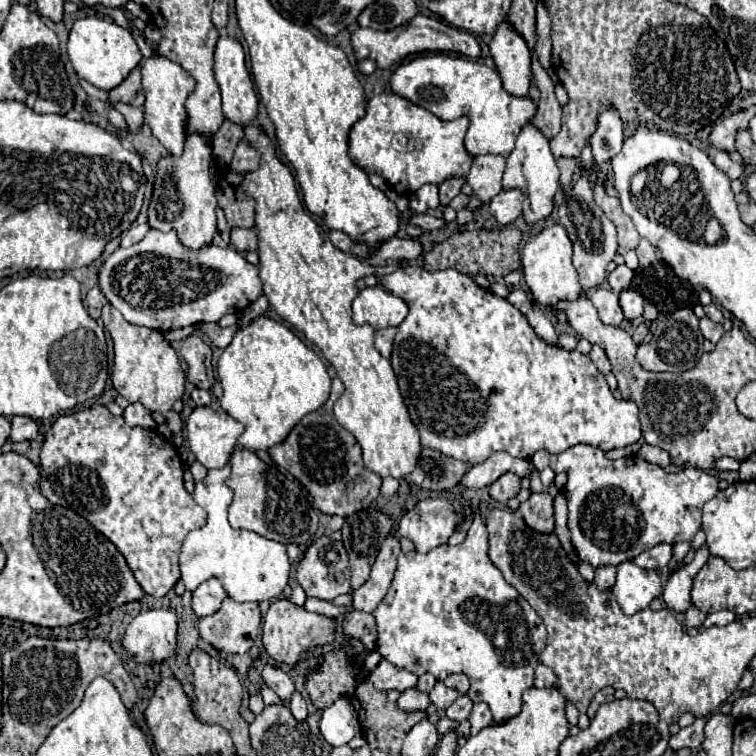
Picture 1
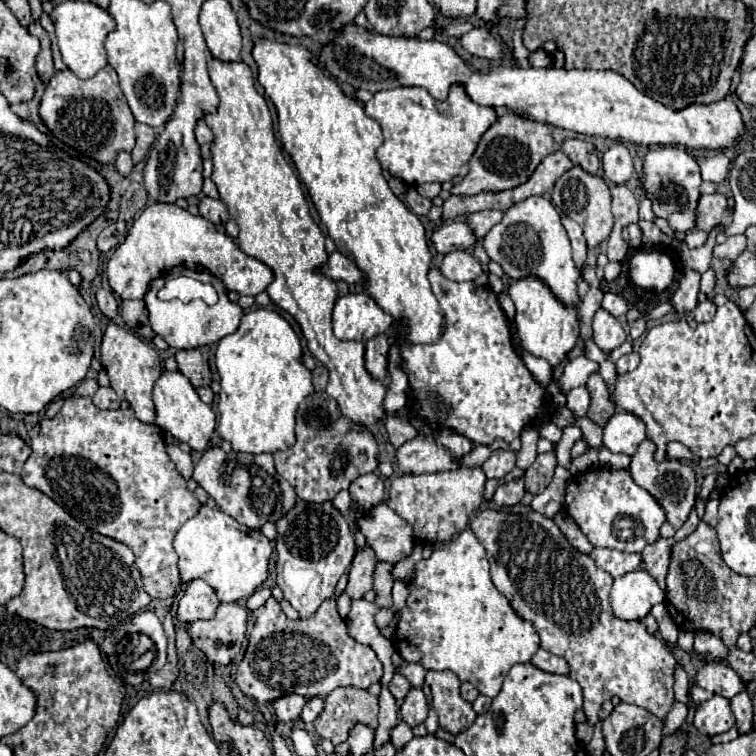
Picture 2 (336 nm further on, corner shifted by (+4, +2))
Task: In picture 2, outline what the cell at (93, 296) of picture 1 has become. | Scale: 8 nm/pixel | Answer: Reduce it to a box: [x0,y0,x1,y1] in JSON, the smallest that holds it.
[96,288,118,318]

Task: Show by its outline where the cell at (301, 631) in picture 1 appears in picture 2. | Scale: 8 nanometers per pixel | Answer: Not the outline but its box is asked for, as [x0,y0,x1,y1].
[236,598,382,704]

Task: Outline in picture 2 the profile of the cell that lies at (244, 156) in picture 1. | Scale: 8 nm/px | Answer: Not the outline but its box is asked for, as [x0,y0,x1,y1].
[194,120,214,158]

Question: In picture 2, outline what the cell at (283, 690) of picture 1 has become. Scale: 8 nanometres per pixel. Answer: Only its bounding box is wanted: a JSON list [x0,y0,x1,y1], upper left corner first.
[274,694,306,722]

